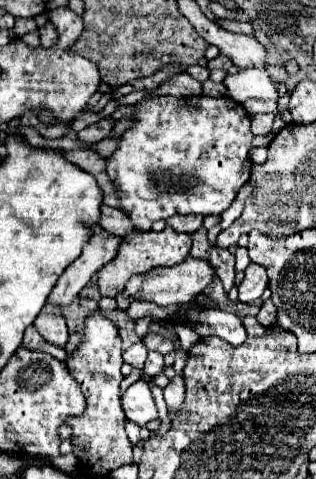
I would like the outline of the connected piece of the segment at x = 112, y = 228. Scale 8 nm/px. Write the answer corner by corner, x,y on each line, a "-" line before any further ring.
101,205
101,219
99,219
99,227
103,227
107,233
113,235
127,235
129,233
129,217
119,213
119,209
111,209
107,205

